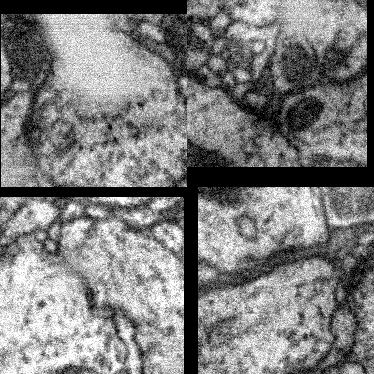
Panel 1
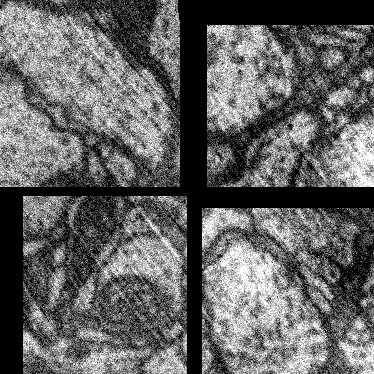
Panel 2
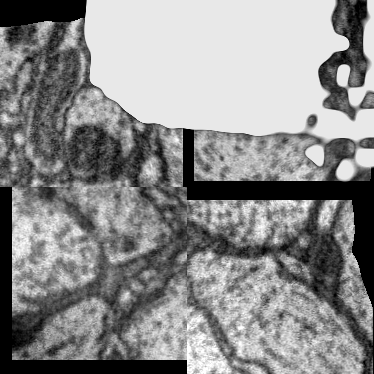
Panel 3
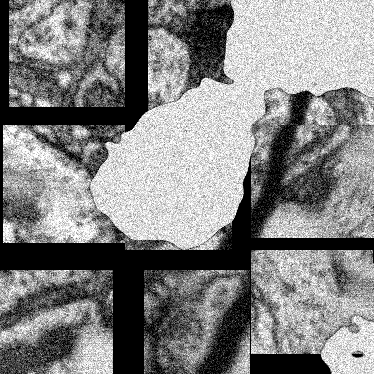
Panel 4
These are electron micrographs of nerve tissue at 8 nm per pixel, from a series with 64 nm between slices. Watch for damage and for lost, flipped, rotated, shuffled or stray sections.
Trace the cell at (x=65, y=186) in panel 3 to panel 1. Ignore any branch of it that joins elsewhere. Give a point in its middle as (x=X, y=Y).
(x=335, y=127)

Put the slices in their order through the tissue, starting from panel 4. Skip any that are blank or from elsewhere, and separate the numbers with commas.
4, 1, 3, 2

